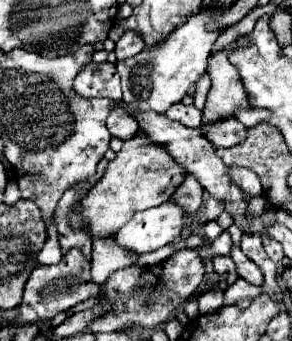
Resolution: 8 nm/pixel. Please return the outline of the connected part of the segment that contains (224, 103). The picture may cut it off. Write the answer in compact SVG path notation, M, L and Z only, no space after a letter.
M229 43L227 47L215 51L209 57L207 73L209 73L213 85L207 95L201 125L211 125L217 121L235 117L237 109L251 107L247 91L239 79L239 71L235 71L235 67L229 63L229 53L233 47L237 47L237 45Z

